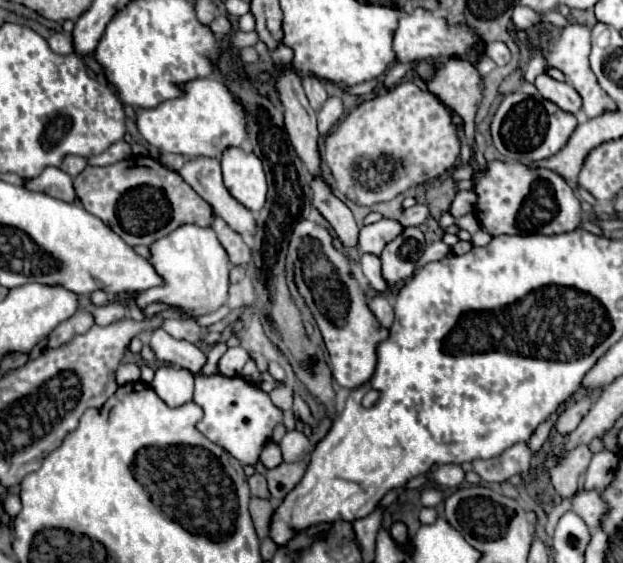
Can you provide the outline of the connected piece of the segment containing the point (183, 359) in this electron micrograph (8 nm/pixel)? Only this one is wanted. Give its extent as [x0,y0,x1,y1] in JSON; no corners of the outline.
[149,329,205,373]

